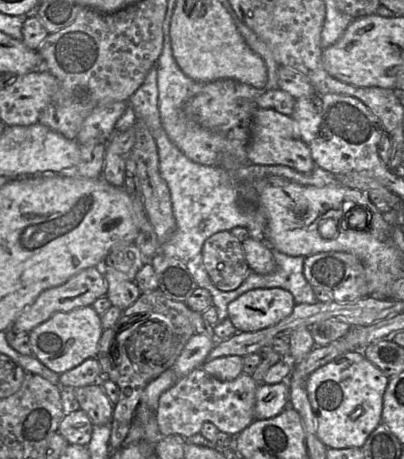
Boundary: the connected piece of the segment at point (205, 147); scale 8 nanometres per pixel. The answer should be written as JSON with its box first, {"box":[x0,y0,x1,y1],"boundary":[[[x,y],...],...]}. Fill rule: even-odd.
{"box":[156,16,249,170],"boundary":[[[165,16],[162,32],[163,45],[156,63],[158,107],[163,128],[171,142],[189,159],[204,166],[213,166],[225,170],[235,170],[249,164],[245,141],[229,138],[219,133],[208,131],[192,122],[184,112],[184,106],[193,97],[202,92],[206,84],[187,77],[177,65],[171,48],[170,22],[172,16]]]}

